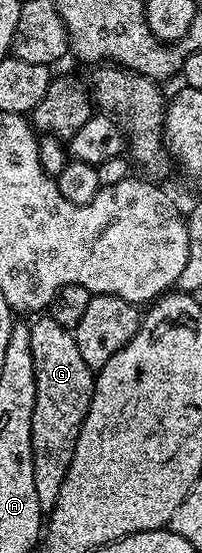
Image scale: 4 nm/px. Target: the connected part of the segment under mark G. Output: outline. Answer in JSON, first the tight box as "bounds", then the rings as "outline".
{"bounds":[30,315,95,511],"outline":[[[50,315],[36,316],[30,326],[35,368],[35,406],[31,432],[35,460],[33,483],[37,486],[37,503],[44,511],[50,511],[57,503],[57,495],[61,495],[61,483],[65,483],[81,423],[85,423],[85,415],[89,411],[95,379],[93,370],[81,356],[72,330],[61,327],[61,323],[57,323]]]}

